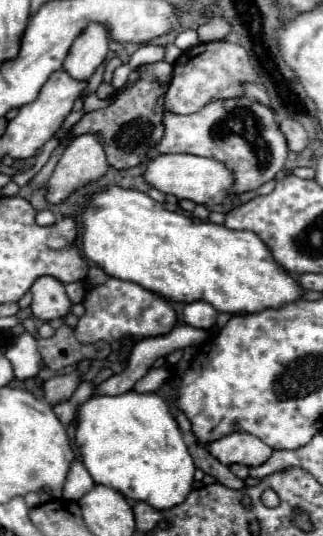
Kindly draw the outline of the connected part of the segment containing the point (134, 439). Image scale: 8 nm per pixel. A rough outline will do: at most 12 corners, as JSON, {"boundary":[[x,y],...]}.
{"boundary":[[156,393],[90,397],[74,441],[94,483],[172,509],[194,461]]}

